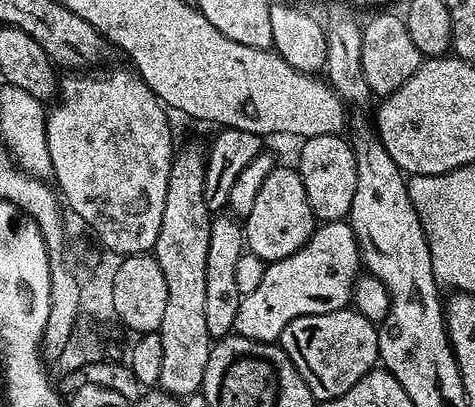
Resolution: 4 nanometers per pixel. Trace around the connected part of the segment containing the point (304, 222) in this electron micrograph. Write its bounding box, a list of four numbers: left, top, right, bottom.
[243,166,315,262]

